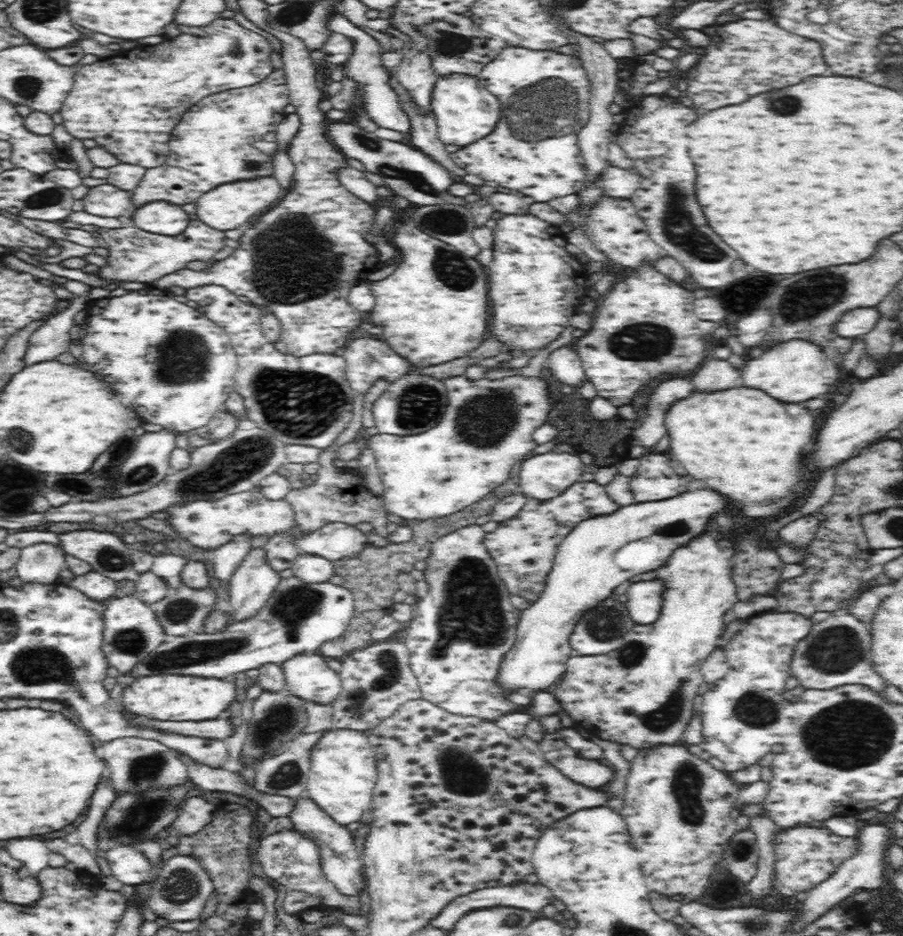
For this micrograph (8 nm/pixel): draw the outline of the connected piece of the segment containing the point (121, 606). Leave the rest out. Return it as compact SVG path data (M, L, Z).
M134 596L110 599L104 612L104 623L103 651L109 666L116 668L120 675L130 675L138 664L142 664L156 648L169 639L151 605Z

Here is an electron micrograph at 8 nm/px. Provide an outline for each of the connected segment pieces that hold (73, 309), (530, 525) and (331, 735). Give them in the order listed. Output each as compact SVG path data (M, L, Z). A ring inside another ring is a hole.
M76 297L66 310L39 326L29 339L29 346L24 356L26 364L54 360L58 354L62 354L70 346L70 328L74 326L74 316L86 306L85 298Z
M576 482L550 500L526 499L518 514L501 522L493 532L485 534L483 543L498 564L498 572L508 592L529 602L538 598L546 575L550 572L557 544L586 517L614 512L618 504L608 496L606 488L596 482Z
M332 728L316 742L310 755L310 772L305 791L311 802L336 825L348 828L360 822L371 804L377 779L375 756L364 731Z

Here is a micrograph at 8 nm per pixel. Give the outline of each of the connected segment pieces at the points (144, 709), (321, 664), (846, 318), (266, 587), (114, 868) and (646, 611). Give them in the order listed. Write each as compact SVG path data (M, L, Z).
M164 674L164 676L144 676L132 684L130 688L124 688L118 700L121 706L134 714L156 720L192 720L192 722L216 720L237 699L236 685L230 678L224 680L222 677L202 678L202 676Z
M298 655L282 664L286 689L292 696L318 706L330 706L340 692L340 675L330 669L322 656Z
M876 306L852 309L838 320L835 334L843 340L853 340L872 332L880 320L882 313Z
M251 548L228 580L229 602L233 608L230 620L253 615L278 586L280 575L268 563L266 549Z
M118 846L103 854L109 862L111 874L124 885L142 885L150 876L150 863L138 850L130 846Z
M656 580L630 584L626 596L625 607L635 624L652 624L658 618L661 600Z

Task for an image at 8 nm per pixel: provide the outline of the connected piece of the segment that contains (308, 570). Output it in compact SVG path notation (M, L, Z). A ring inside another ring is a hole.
M301 553L293 562L293 575L304 582L328 581L336 574L335 562L318 554Z

